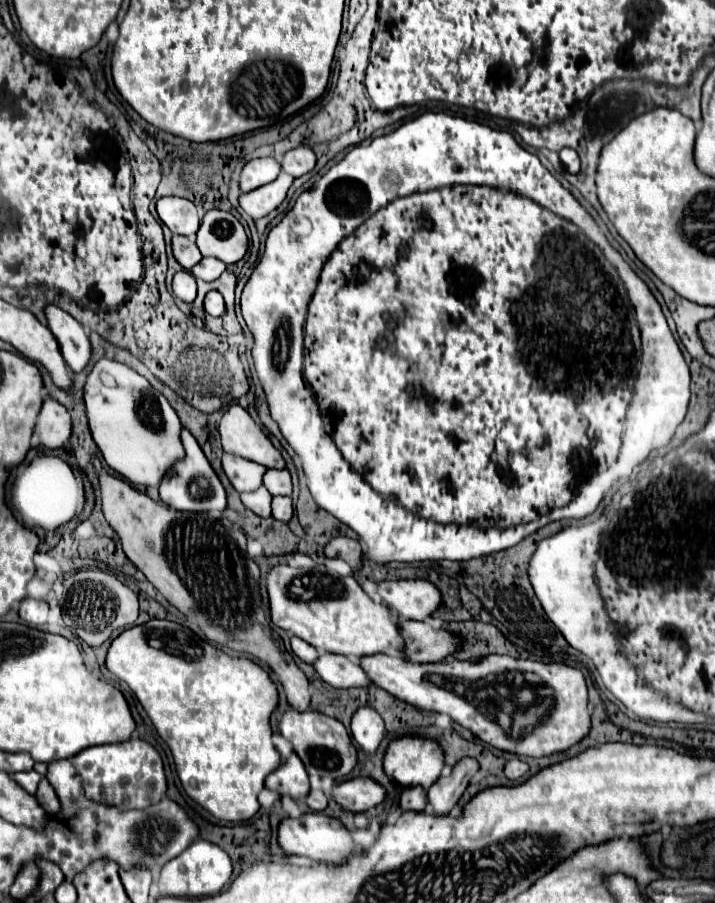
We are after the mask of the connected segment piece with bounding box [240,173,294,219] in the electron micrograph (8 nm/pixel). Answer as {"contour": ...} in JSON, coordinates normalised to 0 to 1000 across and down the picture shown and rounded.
{"contour":[[[394,192],[378,205],[361,207],[361,209],[347,212],[347,214],[338,214],[336,216],[338,234],[347,236],[352,243],[364,243],[364,240],[380,236],[400,220],[400,214],[403,214],[408,200],[411,200],[411,196]]]}

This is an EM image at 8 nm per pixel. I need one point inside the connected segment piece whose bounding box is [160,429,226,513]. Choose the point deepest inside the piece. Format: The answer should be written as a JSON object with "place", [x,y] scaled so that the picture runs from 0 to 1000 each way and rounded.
{"place":[269,537]}

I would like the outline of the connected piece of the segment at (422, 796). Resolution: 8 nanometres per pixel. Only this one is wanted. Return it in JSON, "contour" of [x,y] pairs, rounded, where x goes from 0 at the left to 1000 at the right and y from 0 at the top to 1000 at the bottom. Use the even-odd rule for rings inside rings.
{"contour":[[[571,872],[562,883],[559,883],[559,894],[562,896],[579,896],[579,898],[593,898],[599,891],[596,887],[596,876],[587,876],[587,872]]]}

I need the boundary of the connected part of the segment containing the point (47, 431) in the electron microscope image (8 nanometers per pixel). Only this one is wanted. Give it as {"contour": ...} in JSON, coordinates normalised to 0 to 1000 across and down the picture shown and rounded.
{"contour":[[[62,444],[59,457],[50,466],[50,480],[56,488],[67,497],[84,497],[95,491],[101,482],[101,462],[90,449],[81,444]]]}

